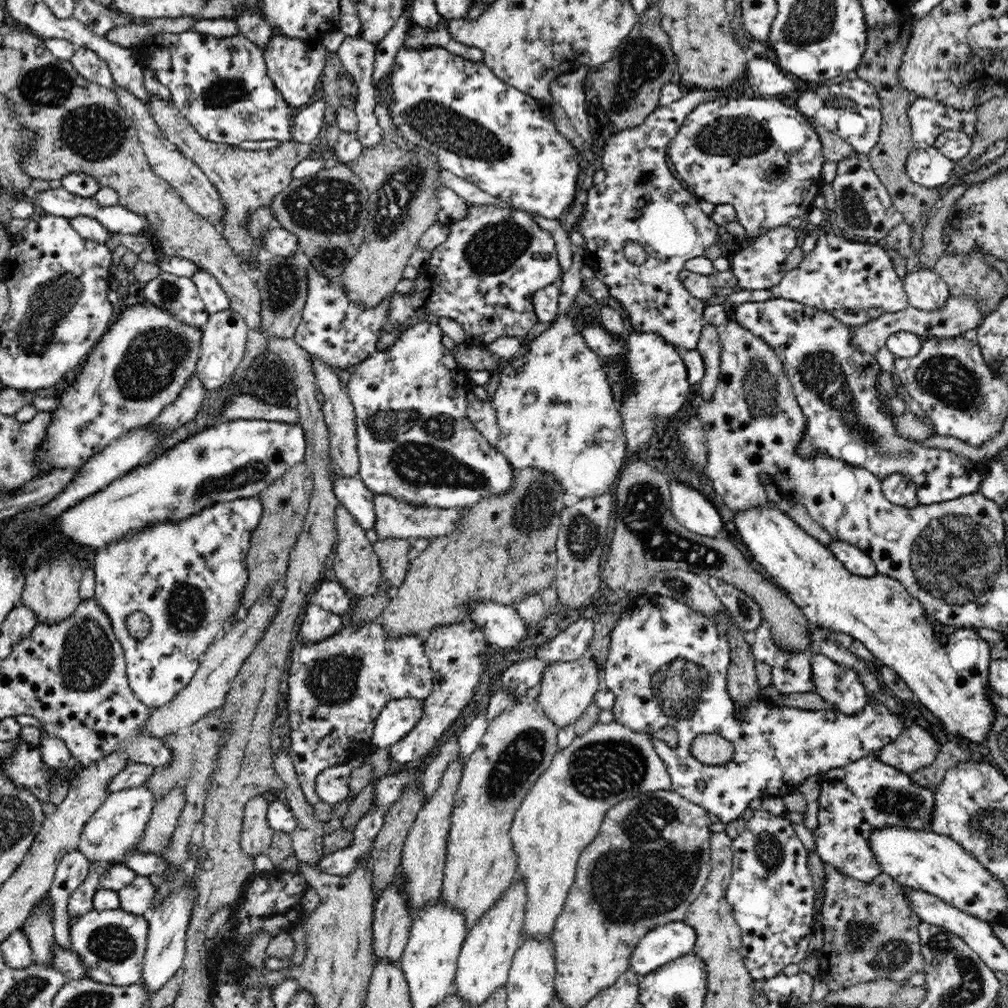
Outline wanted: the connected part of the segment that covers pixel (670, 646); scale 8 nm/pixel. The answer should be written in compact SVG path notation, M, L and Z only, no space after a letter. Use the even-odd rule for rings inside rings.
M644 592L630 601L617 621L604 661L606 686L616 695L616 704L612 707L614 719L635 732L651 733L655 751L670 774L670 789L707 809L724 824L742 817L754 798L794 793L811 776L826 774L857 758L866 758L868 753L896 740L907 728L885 705L872 702L860 713L842 713L837 709L808 711L778 704L774 710L758 710L758 716L746 716L746 726L740 726L736 720L736 701L727 689L731 648L727 633L712 616L669 596ZM699 734L719 734L730 740L735 748L732 760L720 766L698 762L691 755L691 744ZM696 782L704 782L704 788L698 788Z

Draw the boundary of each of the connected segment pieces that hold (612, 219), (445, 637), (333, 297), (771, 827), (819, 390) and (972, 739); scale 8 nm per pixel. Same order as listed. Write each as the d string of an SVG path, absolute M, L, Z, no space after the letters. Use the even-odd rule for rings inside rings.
M752 55L744 66L740 84L728 86L728 88L692 88L686 96L680 97L680 100L668 105L659 105L640 125L608 136L601 166L605 169L606 176L600 184L588 190L587 202L578 218L579 232L585 238L584 249L587 254L587 263L592 268L594 276L608 286L611 303L623 306L628 312L631 328L634 328L635 332L662 333L670 343L674 343L682 351L697 347L701 325L704 322L705 303L690 295L678 276L685 269L687 260L702 256L710 246L719 244L721 241L720 226L700 209L697 197L689 189L683 188L672 174L667 159L669 140L676 136L686 118L701 102L728 96L777 98L789 92L800 91L802 88L806 88L806 84L782 73L772 57ZM626 240L634 240L644 247L648 253L644 264L636 266L625 260L623 248Z
M470 619L463 622L437 626L424 639L424 652L430 661L433 678L432 694L421 700L422 716L402 740L389 747L389 758L396 762L407 763L418 756L426 758L438 747L448 728L464 713L464 706L470 702L480 684L480 675L486 660L486 639Z
M311 263L305 268L305 278L309 292L301 312L300 324L292 337L294 341L331 370L348 370L358 366L378 351L380 330L386 326L386 318L390 317L388 300L375 305L362 305L360 301L356 303L344 285L340 288L336 282L328 284L328 276Z
M762 808L756 809L753 812L753 816L745 822L744 830L742 830L742 832L733 840L732 848L734 849L733 869L726 888L726 901L728 901L729 906L732 907L733 918L736 919L741 930L741 945L739 951L743 956L743 963L746 965L747 972L751 974L753 981L762 981L765 980L765 978L776 976L776 973L782 973L783 969L788 966L788 964L798 964L806 958L808 942L810 942L812 932L816 927L814 920L814 879L812 879L812 874L808 869L808 851L794 832L793 823L790 819L783 817L783 814L774 816Z
M775 297L762 302L741 303L733 311L732 318L746 331L756 335L761 342L768 343L784 365L784 372L791 382L793 394L807 417L806 436L798 444L800 455L808 456L812 451L823 451L848 464L868 469L880 480L884 480L888 475L908 475L918 488L917 498L920 505L955 500L968 493L979 492L982 477L987 471L987 463L966 460L948 450L922 448L915 440L904 438L896 432L890 409L880 401L878 376L882 369L874 354L863 352L854 343L850 326L838 321L826 311Z
M762 504L762 506L754 506L754 508L748 508L746 510L738 510L735 516L735 523L738 529L738 533L742 537L742 541L746 545L748 551L754 561L764 567L764 570L770 575L770 578L776 582L777 586L782 589L792 602L796 603L800 607L800 610L805 614L809 624L818 624L822 628L832 630L833 632L840 632L844 635L852 636L855 640L858 640L861 644L864 644L866 648L875 656L878 664L891 668L905 683L911 688L913 694L916 694L918 700L928 708L938 720L942 723L944 730L949 734L951 738L960 739L963 742L968 742L968 746L974 743L986 743L988 738L989 728L993 722L993 710L985 698L985 689L990 685L988 683L988 668L991 661L991 645L983 637L980 637L977 630L974 628L961 628L956 629L952 634L947 632L946 645L942 645L938 642L938 636L935 633L935 624L930 619L926 618L928 615L926 609L922 606L922 603L917 602L908 594L906 587L902 586L900 581L893 579L890 576L884 574L876 574L876 576L860 577L851 574L840 560L836 559L834 553L832 553L826 545L823 545L815 537L810 537L800 526L796 525L796 522L792 521L792 518L787 516L786 512L780 510L774 506L774 504Z

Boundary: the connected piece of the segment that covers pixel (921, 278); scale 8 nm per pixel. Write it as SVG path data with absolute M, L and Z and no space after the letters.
M932 269L908 271L903 283L910 306L920 310L939 309L950 296L946 283Z

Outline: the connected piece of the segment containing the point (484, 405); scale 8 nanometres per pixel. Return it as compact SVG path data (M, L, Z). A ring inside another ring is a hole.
M474 385L467 394L468 406L466 414L472 425L476 427L496 447L497 433L499 432L495 408L488 400L488 393L484 387Z

